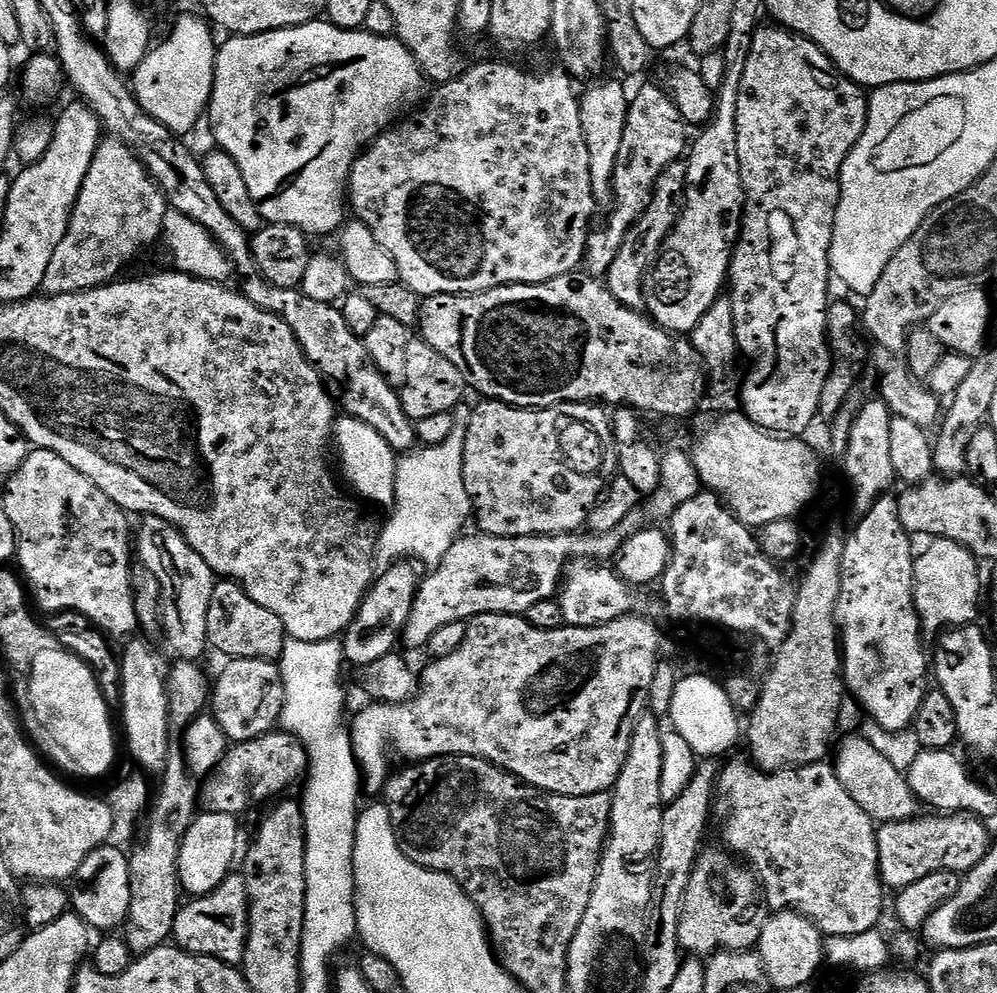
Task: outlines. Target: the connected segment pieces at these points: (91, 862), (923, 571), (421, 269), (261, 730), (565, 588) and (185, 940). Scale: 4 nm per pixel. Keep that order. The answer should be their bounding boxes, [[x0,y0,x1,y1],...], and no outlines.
[[70,846,130,930],[914,538,980,633],[347,64,596,298],[210,658,284,742],[558,559,636,628],[172,874,248,965]]

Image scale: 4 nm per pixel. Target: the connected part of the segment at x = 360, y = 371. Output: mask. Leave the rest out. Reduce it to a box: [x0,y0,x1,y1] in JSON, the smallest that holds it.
[242,279,417,454]

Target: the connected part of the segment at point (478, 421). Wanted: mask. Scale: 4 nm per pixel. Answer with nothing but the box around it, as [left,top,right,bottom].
[464,400,618,536]

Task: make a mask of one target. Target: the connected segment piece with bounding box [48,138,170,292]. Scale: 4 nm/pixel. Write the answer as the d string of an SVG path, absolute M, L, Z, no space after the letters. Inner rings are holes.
M119 138L101 139L66 234L50 258L48 280L60 284L60 292L79 292L115 281L143 248L161 239L163 216L169 209L165 193L139 155Z

